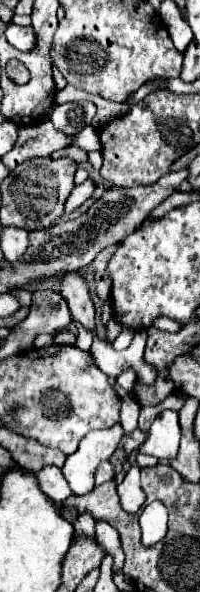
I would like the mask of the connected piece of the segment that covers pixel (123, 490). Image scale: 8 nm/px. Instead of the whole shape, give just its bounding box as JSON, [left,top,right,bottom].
[117,451,146,514]

